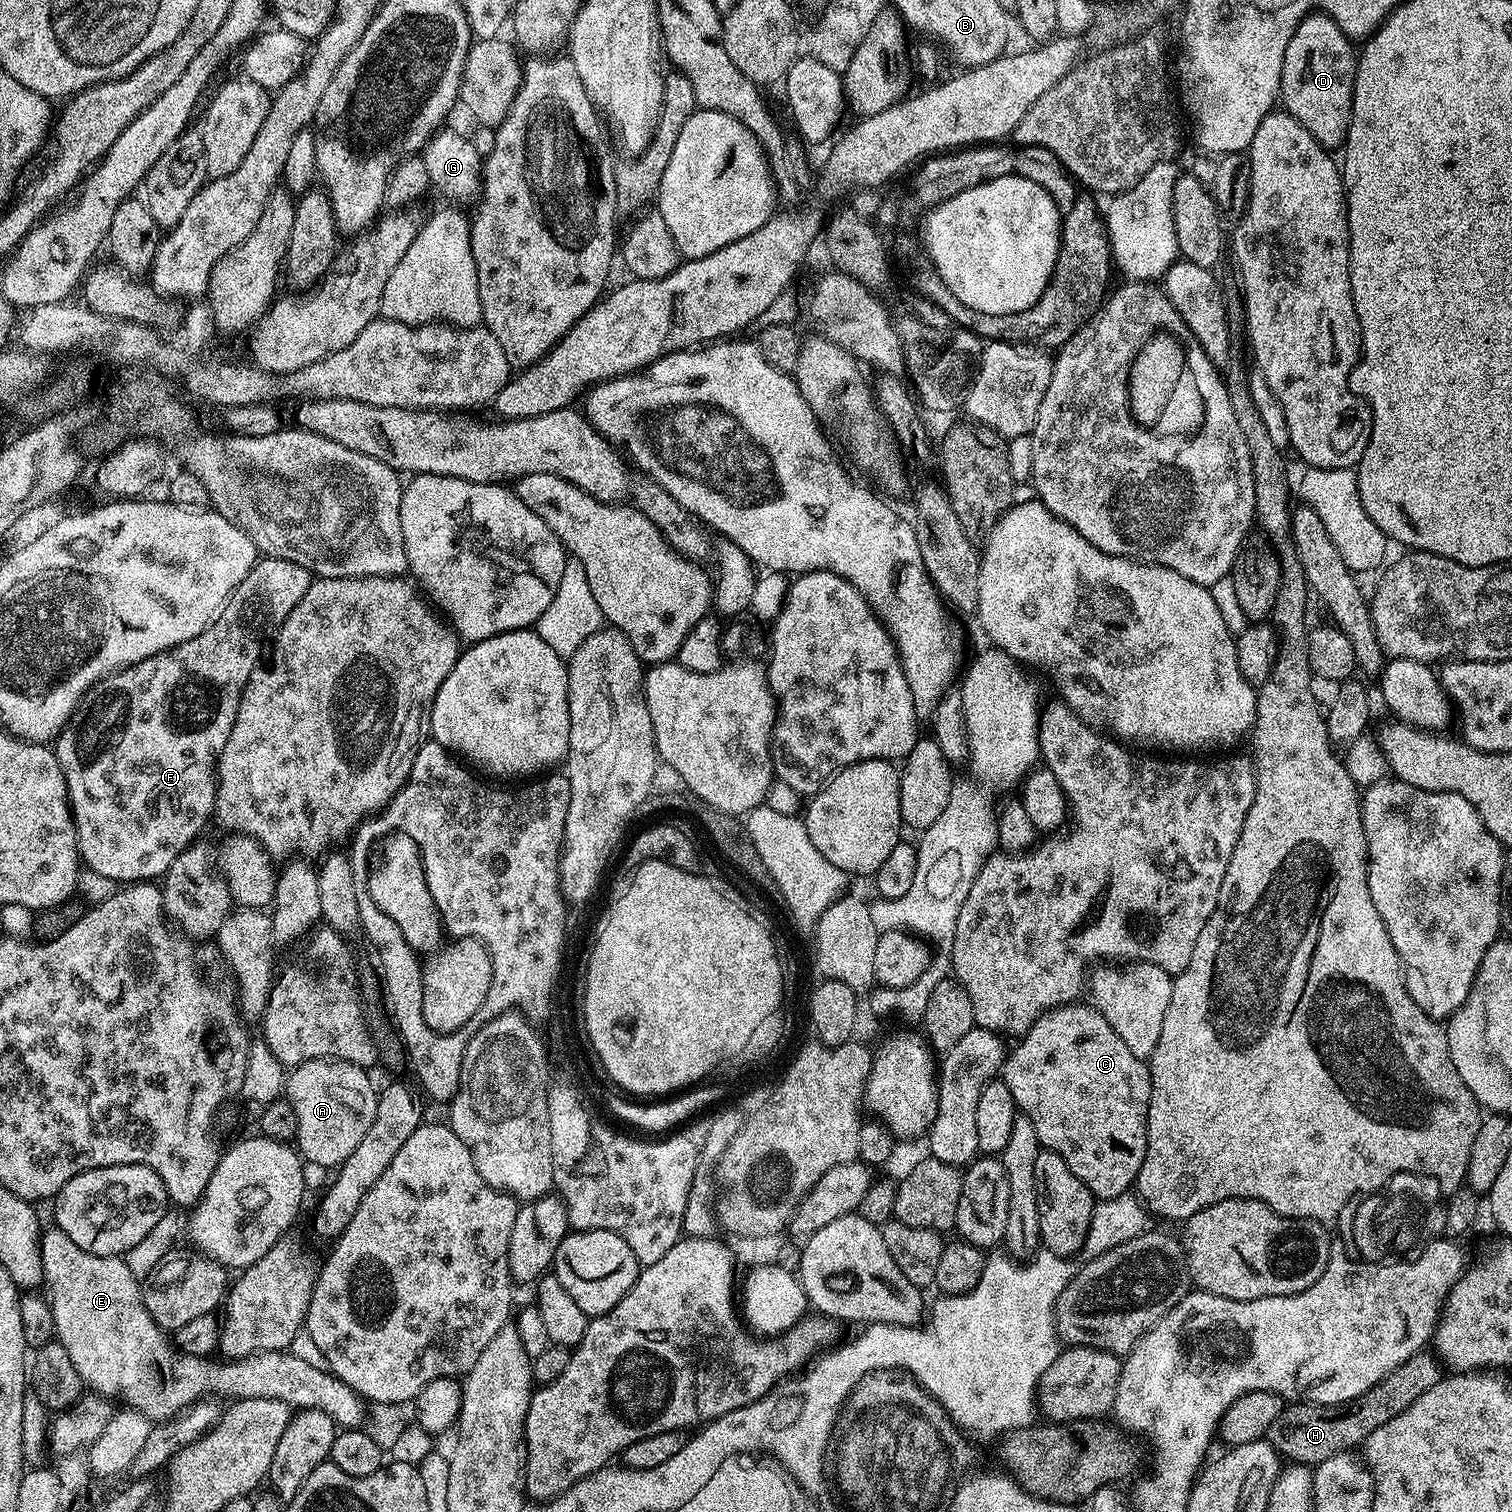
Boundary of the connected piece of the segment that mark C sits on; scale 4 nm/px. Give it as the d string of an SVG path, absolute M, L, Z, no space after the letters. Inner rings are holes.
M1077 1002L1075 1004L1063 1004L1061 1008L1049 1008L1043 1012L1030 1026L1025 1036L1019 1037L1016 1049L1009 1051L1004 1057L1002 1078L1006 1086L1010 1086L1010 1094L1014 1094L1014 1102L1017 1109L1030 1122L1034 1122L1034 1130L1038 1133L1038 1142L1041 1149L1058 1154L1070 1171L1092 1191L1097 1201L1113 1200L1125 1195L1135 1185L1138 1170L1142 1170L1142 1162L1146 1158L1146 1142L1148 1141L1148 1107L1150 1106L1150 1090L1152 1079L1148 1073L1148 1064L1143 1059L1130 1054L1129 1047L1122 1042L1122 1039L1114 1032L1114 1027L1103 1017L1098 1009L1089 1006L1087 1003Z

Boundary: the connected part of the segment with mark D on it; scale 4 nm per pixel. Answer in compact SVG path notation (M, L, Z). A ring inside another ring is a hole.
M1313 10L1298 22L1282 62L1279 103L1329 150L1339 149L1348 136L1352 117L1352 87L1356 77L1357 49L1353 41L1326 13Z

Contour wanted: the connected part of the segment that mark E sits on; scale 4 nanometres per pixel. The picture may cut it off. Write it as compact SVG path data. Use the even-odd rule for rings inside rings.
M55 1226L45 1227L40 1233L40 1254L42 1256L42 1270L44 1271L43 1287L48 1288L46 1291L46 1299L52 1305L52 1313L54 1314L54 1326L56 1327L55 1339L59 1340L62 1346L66 1346L66 1354L70 1354L70 1362L74 1362L74 1370L78 1370L78 1378L81 1385L85 1389L91 1390L95 1395L107 1398L109 1401L117 1402L129 1408L137 1408L142 1414L146 1414L146 1418L153 1422L163 1422L172 1419L182 1411L183 1408L190 1407L197 1400L207 1397L211 1394L213 1397L229 1396L228 1400L235 1402L237 1400L245 1400L246 1398L274 1398L278 1402L286 1402L289 1408L293 1410L303 1410L305 1408L313 1408L314 1410L322 1410L326 1414L330 1414L330 1418L341 1429L360 1428L366 1420L366 1401L363 1396L359 1396L354 1389L346 1386L346 1382L342 1382L331 1372L311 1367L309 1363L302 1362L296 1358L292 1352L285 1350L282 1352L260 1352L256 1356L247 1356L241 1360L224 1360L215 1364L215 1359L201 1358L198 1356L187 1356L185 1352L180 1351L175 1343L170 1339L169 1333L163 1328L159 1328L154 1322L154 1318L150 1318L148 1306L145 1297L142 1295L142 1284L137 1276L130 1274L127 1263L119 1256L99 1256L98 1254L90 1254L86 1250L82 1250L78 1246L74 1246L74 1242L70 1242L70 1238L66 1238L66 1234L62 1229Z

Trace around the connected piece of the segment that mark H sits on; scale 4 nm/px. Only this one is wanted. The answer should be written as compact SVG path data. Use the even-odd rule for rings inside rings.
M1431 1351L1415 1352L1402 1366L1398 1366L1386 1378L1382 1378L1373 1388L1366 1390L1358 1398L1341 1404L1305 1404L1292 1402L1285 1407L1284 1413L1270 1426L1267 1439L1275 1446L1285 1461L1294 1464L1315 1466L1334 1458L1334 1454L1347 1452L1363 1445L1378 1426L1386 1426L1390 1418L1398 1418L1414 1398L1426 1394L1430 1386L1442 1379L1441 1361Z

